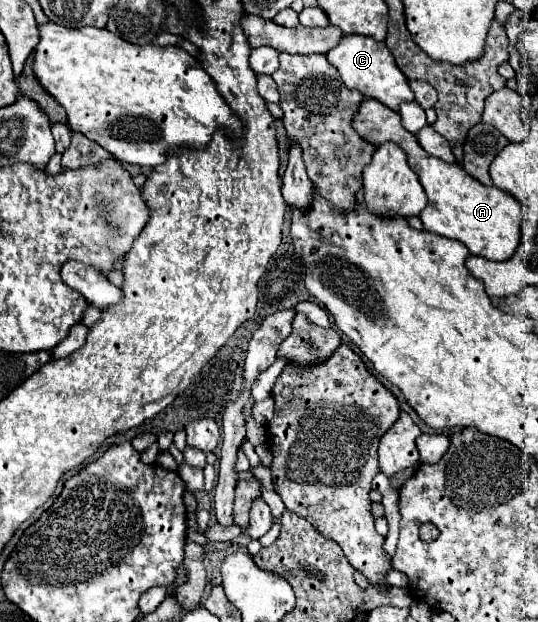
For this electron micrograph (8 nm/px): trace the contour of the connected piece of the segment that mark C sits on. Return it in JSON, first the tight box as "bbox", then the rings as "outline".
{"bbox":[326,36,414,112],"outline":[[[344,36],[338,42],[338,46],[334,46],[326,54],[326,58],[336,66],[336,70],[340,72],[340,76],[348,88],[360,90],[366,98],[374,98],[394,112],[400,110],[402,102],[414,100],[414,94],[408,86],[406,76],[398,70],[396,62],[384,42],[376,42],[370,36]]]}

